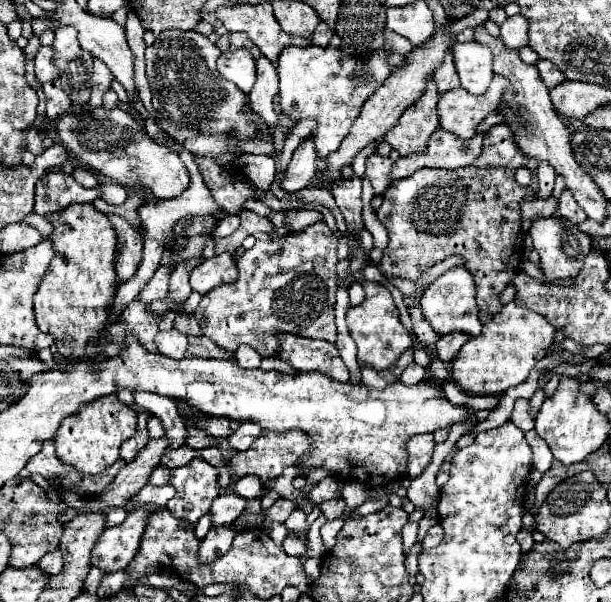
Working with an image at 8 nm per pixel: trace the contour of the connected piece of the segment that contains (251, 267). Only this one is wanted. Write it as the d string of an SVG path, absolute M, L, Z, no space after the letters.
M323 220L307 226L301 232L293 232L291 236L283 236L279 240L257 240L251 250L245 250L245 254L237 258L239 280L235 284L211 290L199 302L195 310L195 318L199 320L201 332L209 336L219 348L231 354L241 344L246 344L255 348L262 358L276 355L279 341L275 334L297 334L305 338L335 342L337 330L335 330L333 310L335 310L335 292L337 292L335 266L339 262L337 244L339 244L337 234Z

